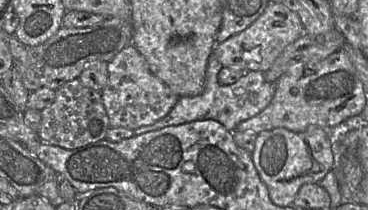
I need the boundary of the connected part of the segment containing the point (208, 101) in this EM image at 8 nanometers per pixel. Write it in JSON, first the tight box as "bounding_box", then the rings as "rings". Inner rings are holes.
{"bounding_box":[134,52,276,136],"rings":[[[212,52],[206,69],[204,91],[197,96],[180,97],[176,105],[165,117],[152,125],[137,128],[134,130],[135,136],[164,127],[198,120],[215,120],[233,133],[239,123],[254,117],[268,106],[274,96],[276,83],[268,82],[263,72],[248,71],[235,83],[222,85],[218,80],[218,74],[222,67],[223,65]]]}

